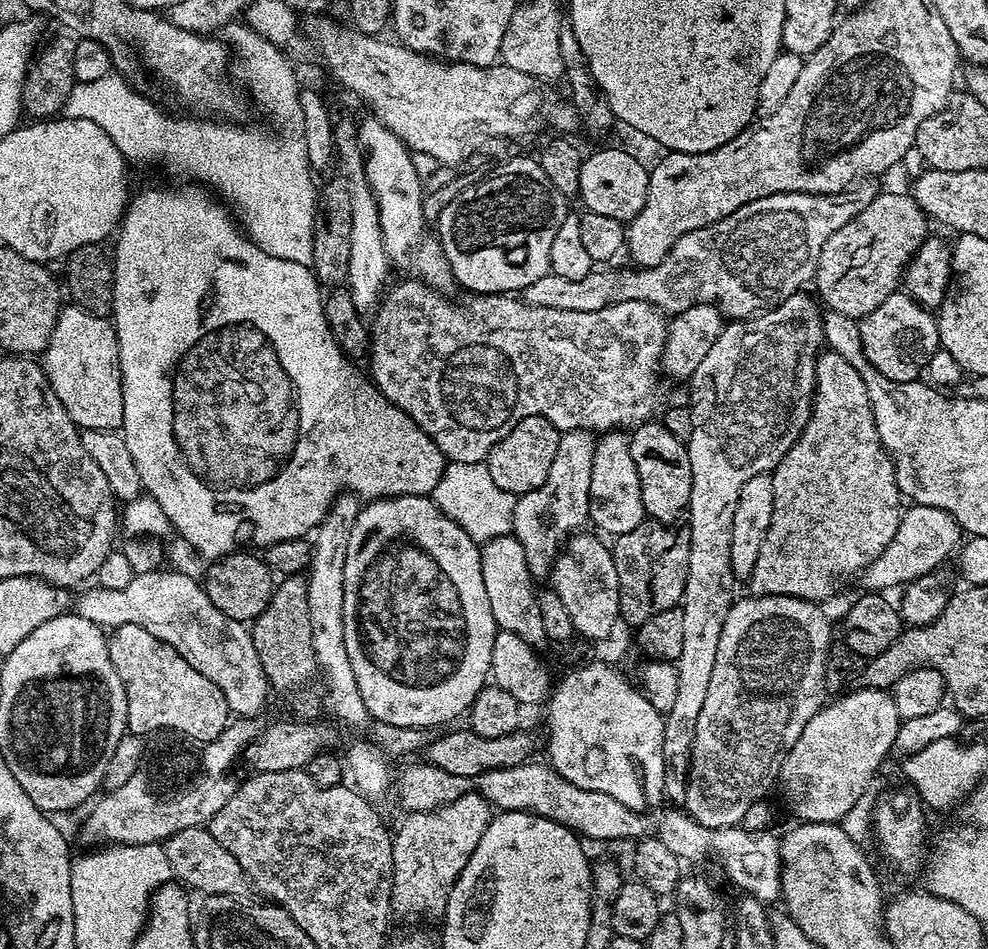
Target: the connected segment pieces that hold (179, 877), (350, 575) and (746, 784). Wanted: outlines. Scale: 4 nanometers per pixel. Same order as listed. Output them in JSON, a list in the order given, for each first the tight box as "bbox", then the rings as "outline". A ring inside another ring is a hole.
[{"bbox":[163,826,250,898],"outline":[[[201,826],[190,830],[178,830],[169,840],[163,841],[166,862],[170,862],[170,870],[173,877],[185,889],[193,893],[200,892],[204,896],[235,896],[244,898],[250,892],[250,881],[238,866],[238,858],[226,850],[213,838],[207,827]],[[193,888],[193,889],[192,889]]]},{"bbox":[344,495,498,730],"outline":[[[431,495],[427,496],[390,496],[383,500],[373,500],[365,503],[360,509],[358,518],[354,522],[354,530],[350,530],[350,546],[346,546],[346,598],[344,599],[344,625],[346,626],[346,654],[350,654],[350,666],[354,666],[354,678],[358,678],[358,694],[362,694],[362,702],[366,702],[366,710],[373,721],[390,726],[410,726],[411,728],[427,728],[435,730],[439,724],[448,724],[451,720],[456,720],[465,715],[468,709],[472,707],[474,698],[489,683],[492,670],[492,651],[494,650],[494,638],[498,631],[494,622],[494,613],[490,611],[490,598],[486,598],[486,582],[482,582],[482,562],[480,561],[481,545],[458,526],[445,514]]]},{"bbox":[686,594,834,828],"outline":[[[748,594],[748,597],[737,599],[732,605],[730,614],[726,614],[726,623],[722,625],[722,638],[718,638],[718,658],[714,658],[714,670],[710,674],[710,690],[706,690],[706,702],[702,702],[702,714],[698,714],[698,730],[694,730],[694,746],[692,747],[692,769],[688,771],[688,799],[686,801],[687,811],[691,814],[696,823],[706,826],[707,828],[735,828],[743,821],[744,815],[750,810],[753,803],[763,801],[768,795],[767,792],[773,791],[774,785],[780,779],[780,767],[786,758],[786,754],[790,750],[790,746],[794,746],[794,742],[798,742],[798,734],[802,734],[802,730],[806,730],[806,722],[810,722],[810,718],[814,718],[814,714],[818,714],[820,709],[826,703],[826,691],[824,689],[824,670],[827,666],[828,651],[834,643],[832,636],[832,628],[828,625],[828,616],[823,612],[821,605],[814,600],[803,600],[802,598],[794,598],[793,596],[757,596]]]}]

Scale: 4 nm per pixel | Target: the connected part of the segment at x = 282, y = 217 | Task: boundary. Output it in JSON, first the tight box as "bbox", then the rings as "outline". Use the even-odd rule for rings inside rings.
{"bbox":[63,22,318,265],"outline":[[[231,22],[225,25],[222,29],[222,40],[225,45],[230,46],[235,71],[237,68],[241,78],[248,83],[249,94],[268,111],[272,128],[243,128],[240,124],[228,124],[232,122],[217,122],[212,118],[189,118],[184,114],[171,116],[148,97],[151,95],[133,88],[119,74],[109,74],[95,82],[75,84],[70,90],[70,98],[66,98],[63,115],[69,120],[86,118],[86,122],[102,126],[102,130],[110,134],[112,141],[125,154],[141,152],[142,155],[165,164],[174,175],[197,180],[197,185],[207,186],[225,205],[230,206],[239,227],[252,243],[266,250],[266,254],[274,258],[286,258],[286,262],[311,265],[314,258],[318,184],[312,181],[314,173],[308,165],[302,131],[301,85],[296,85],[296,76],[292,73],[293,65],[289,57],[270,42],[266,42],[266,38],[258,35],[247,23]]]}

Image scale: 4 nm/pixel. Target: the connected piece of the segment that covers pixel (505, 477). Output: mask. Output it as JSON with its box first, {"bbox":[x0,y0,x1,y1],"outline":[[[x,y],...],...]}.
{"bbox":[486,418,561,498],"outline":[[[522,418],[522,422],[512,427],[510,434],[506,434],[506,438],[502,438],[502,442],[498,442],[490,450],[486,461],[490,478],[494,478],[494,482],[502,486],[502,490],[517,498],[530,490],[538,490],[538,486],[546,482],[546,473],[550,471],[550,462],[554,462],[554,454],[558,454],[561,435],[560,429],[555,428],[546,418]]]}

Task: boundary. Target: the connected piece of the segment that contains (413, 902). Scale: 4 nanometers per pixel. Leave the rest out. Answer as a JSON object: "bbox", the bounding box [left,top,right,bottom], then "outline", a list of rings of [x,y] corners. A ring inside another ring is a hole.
{"bbox":[392,790,494,917],"outline":[[[473,790],[462,798],[444,804],[429,812],[409,812],[392,837],[394,874],[392,875],[392,910],[398,917],[443,917],[450,890],[462,874],[474,846],[482,838],[486,826],[494,815],[494,809],[485,796]]]}

